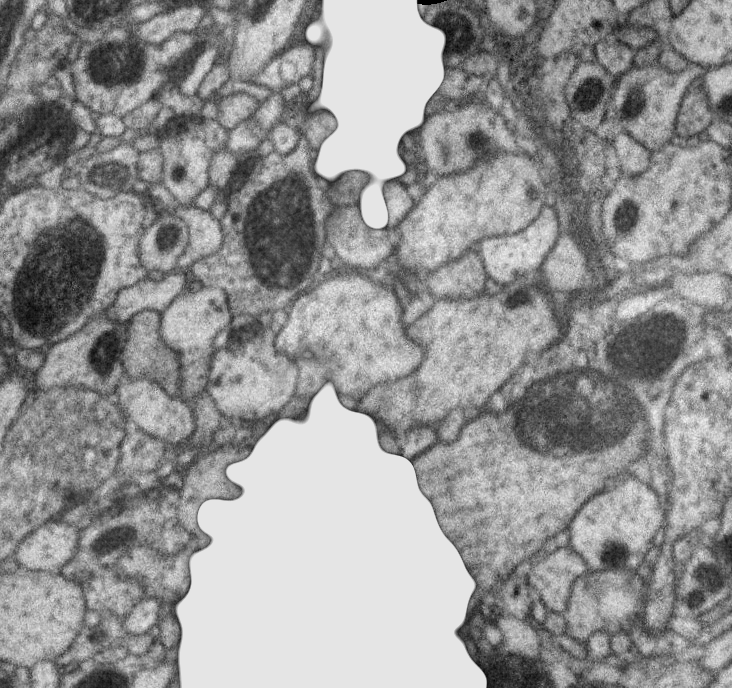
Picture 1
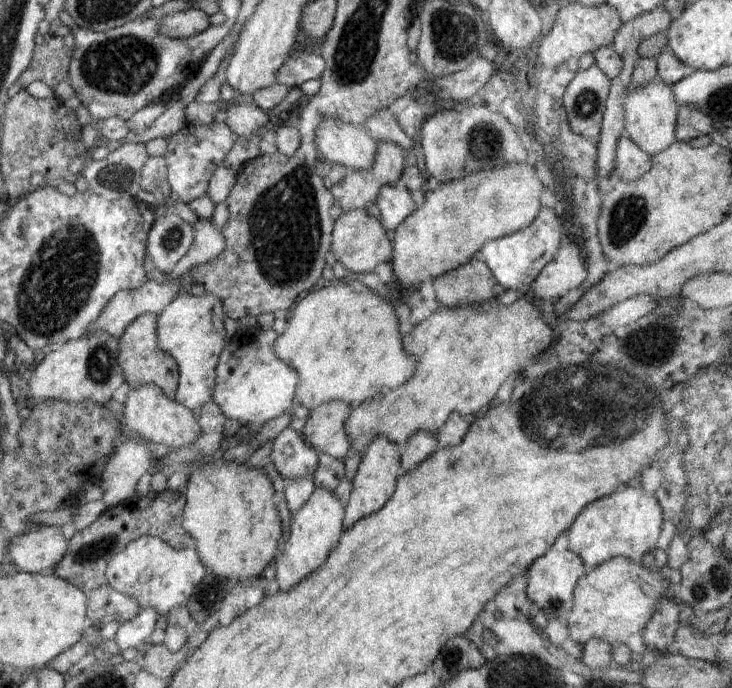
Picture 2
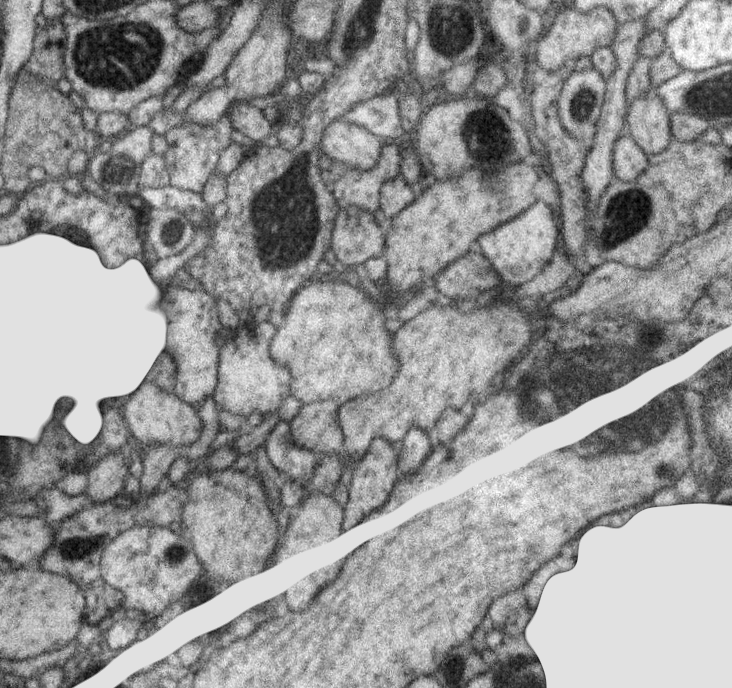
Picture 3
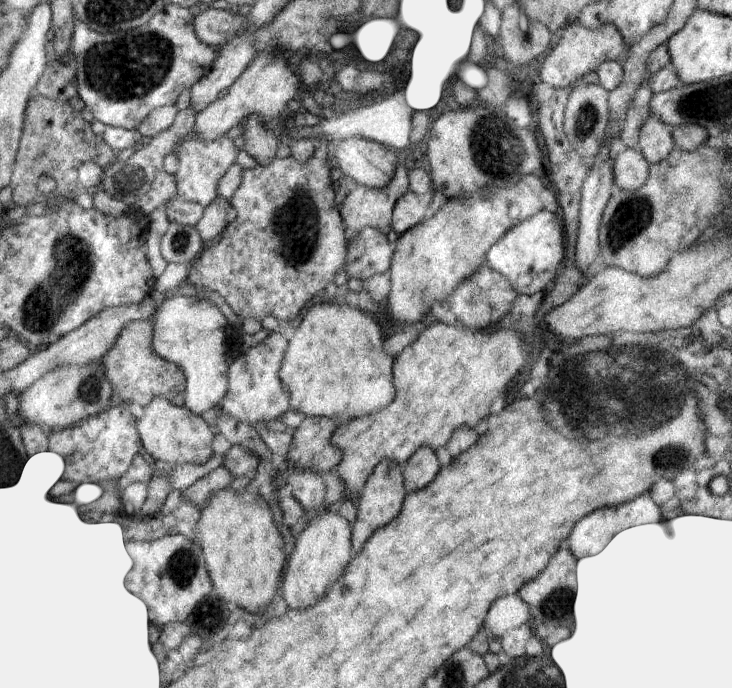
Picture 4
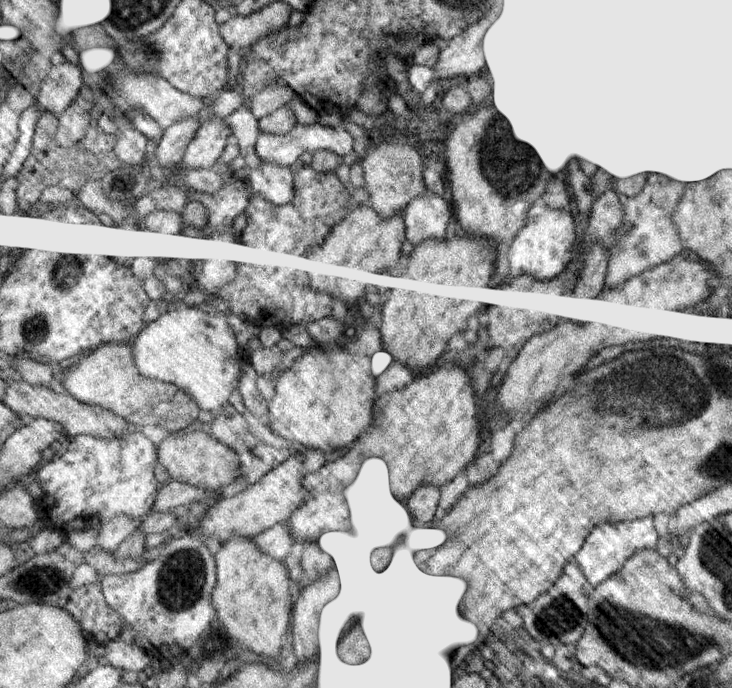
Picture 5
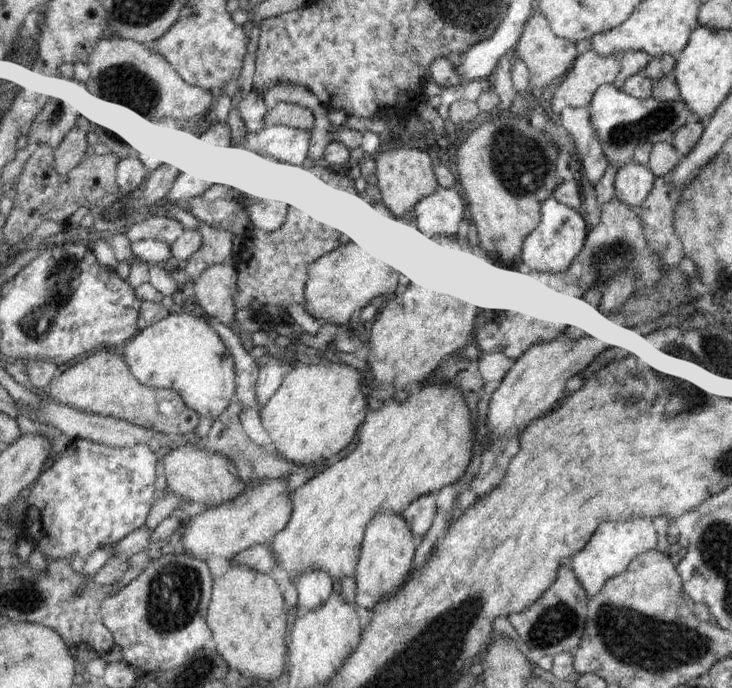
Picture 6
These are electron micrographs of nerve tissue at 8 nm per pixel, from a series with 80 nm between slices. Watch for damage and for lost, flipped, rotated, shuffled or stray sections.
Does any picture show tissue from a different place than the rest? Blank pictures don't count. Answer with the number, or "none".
none

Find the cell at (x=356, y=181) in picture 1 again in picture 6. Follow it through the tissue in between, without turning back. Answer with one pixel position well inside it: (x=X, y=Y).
(x=339, y=286)

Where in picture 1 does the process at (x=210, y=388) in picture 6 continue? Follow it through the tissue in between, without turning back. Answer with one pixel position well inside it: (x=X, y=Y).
(x=189, y=326)

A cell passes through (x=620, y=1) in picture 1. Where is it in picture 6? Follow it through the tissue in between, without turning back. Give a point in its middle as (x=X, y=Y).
(x=663, y=26)

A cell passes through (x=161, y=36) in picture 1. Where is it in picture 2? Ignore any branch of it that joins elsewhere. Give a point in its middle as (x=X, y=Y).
(x=193, y=22)

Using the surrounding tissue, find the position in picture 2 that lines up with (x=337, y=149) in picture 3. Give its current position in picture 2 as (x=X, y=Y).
(x=342, y=157)

